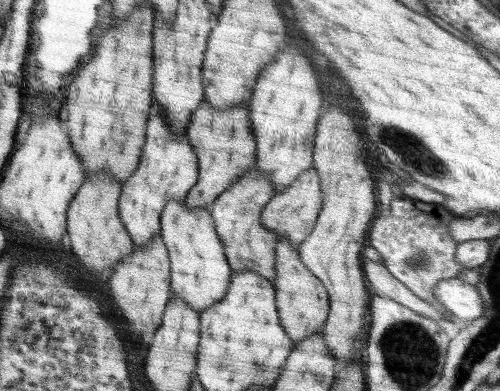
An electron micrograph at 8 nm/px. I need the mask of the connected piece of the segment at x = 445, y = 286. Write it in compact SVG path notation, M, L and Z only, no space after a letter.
M459 277L440 280L432 287L432 294L438 304L442 304L463 324L482 317L484 313L484 304L478 294L478 288Z

